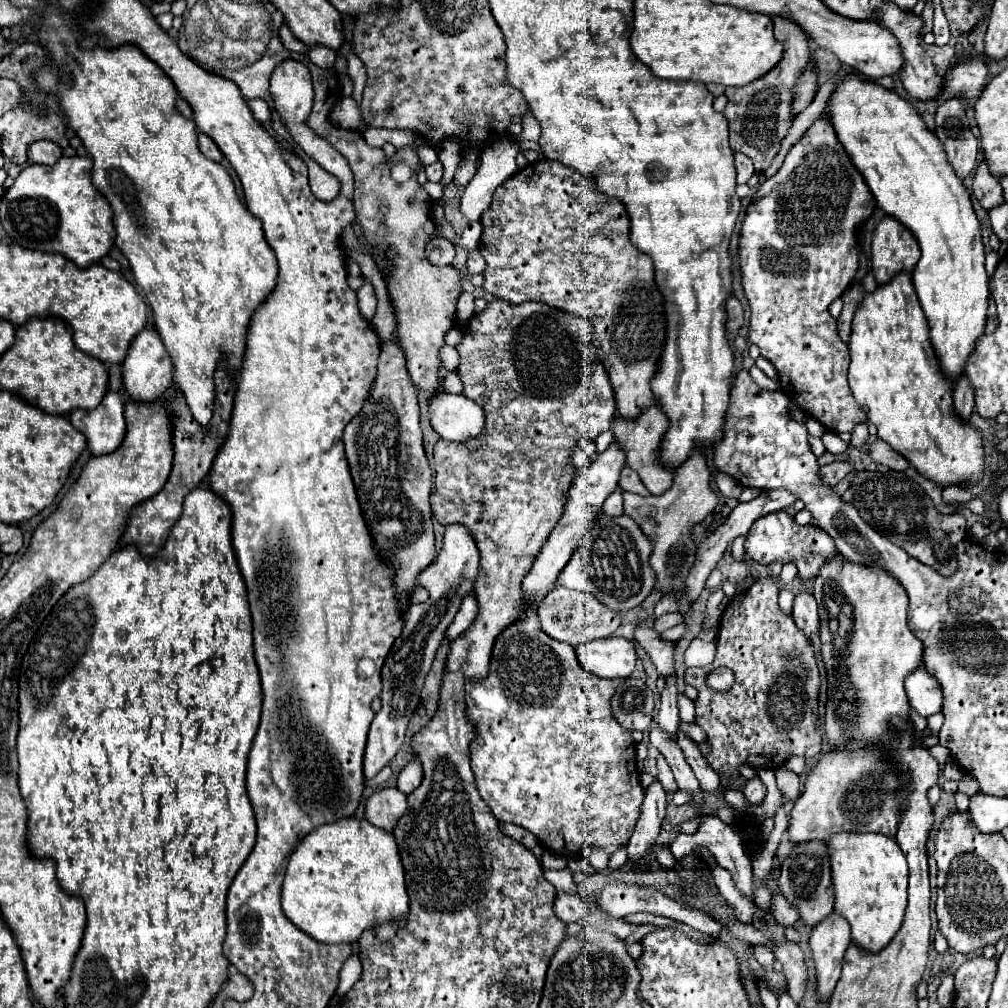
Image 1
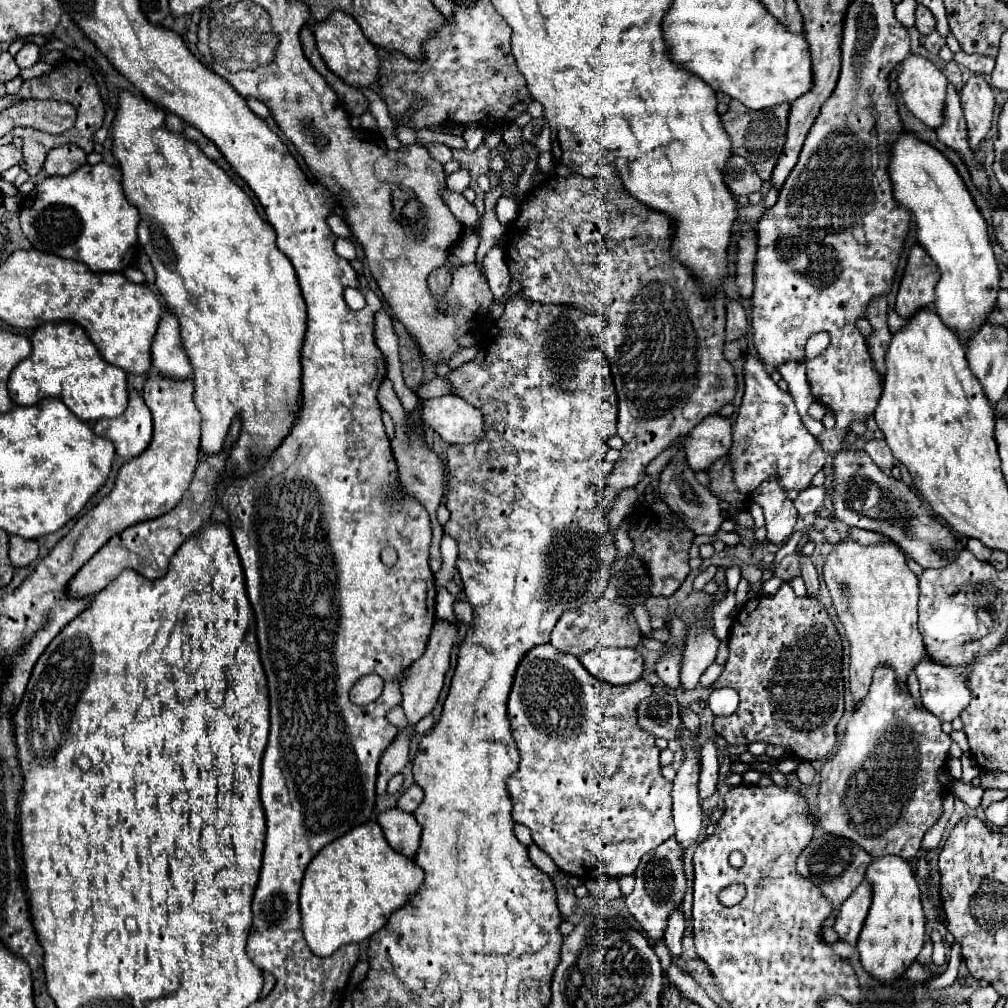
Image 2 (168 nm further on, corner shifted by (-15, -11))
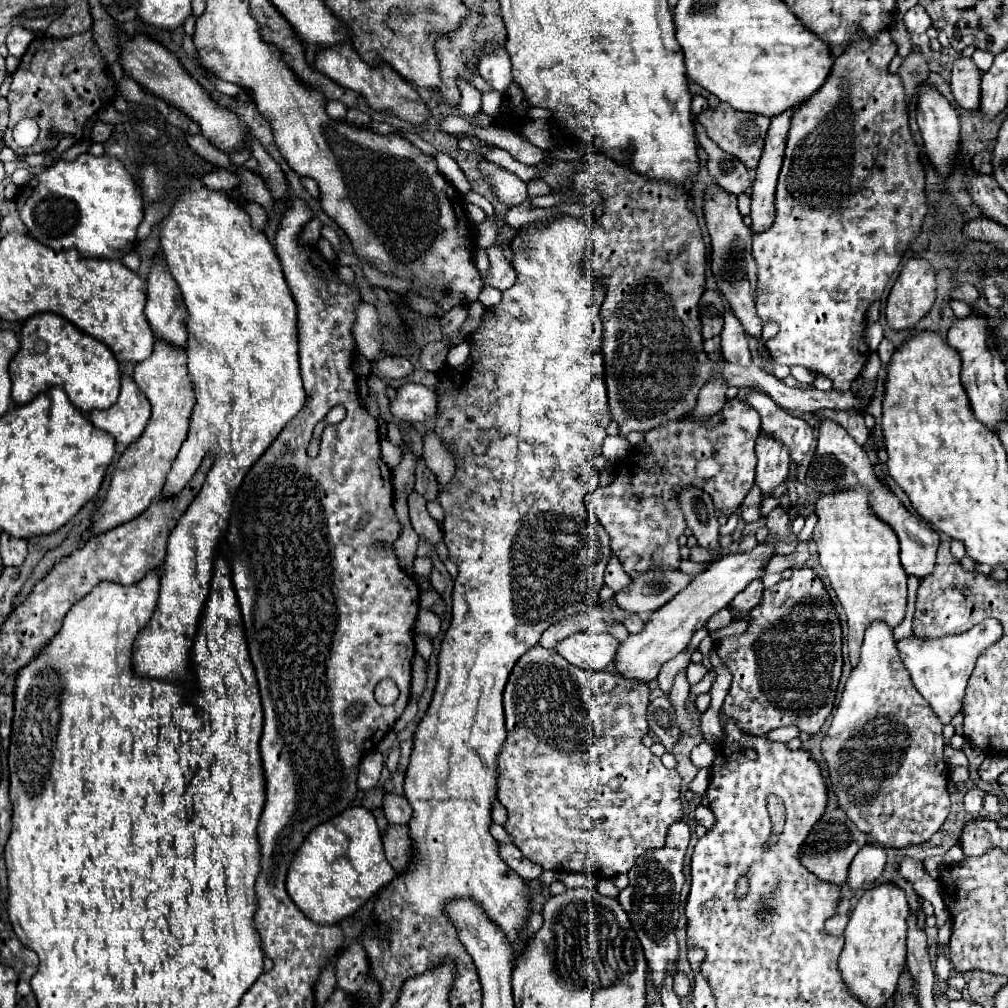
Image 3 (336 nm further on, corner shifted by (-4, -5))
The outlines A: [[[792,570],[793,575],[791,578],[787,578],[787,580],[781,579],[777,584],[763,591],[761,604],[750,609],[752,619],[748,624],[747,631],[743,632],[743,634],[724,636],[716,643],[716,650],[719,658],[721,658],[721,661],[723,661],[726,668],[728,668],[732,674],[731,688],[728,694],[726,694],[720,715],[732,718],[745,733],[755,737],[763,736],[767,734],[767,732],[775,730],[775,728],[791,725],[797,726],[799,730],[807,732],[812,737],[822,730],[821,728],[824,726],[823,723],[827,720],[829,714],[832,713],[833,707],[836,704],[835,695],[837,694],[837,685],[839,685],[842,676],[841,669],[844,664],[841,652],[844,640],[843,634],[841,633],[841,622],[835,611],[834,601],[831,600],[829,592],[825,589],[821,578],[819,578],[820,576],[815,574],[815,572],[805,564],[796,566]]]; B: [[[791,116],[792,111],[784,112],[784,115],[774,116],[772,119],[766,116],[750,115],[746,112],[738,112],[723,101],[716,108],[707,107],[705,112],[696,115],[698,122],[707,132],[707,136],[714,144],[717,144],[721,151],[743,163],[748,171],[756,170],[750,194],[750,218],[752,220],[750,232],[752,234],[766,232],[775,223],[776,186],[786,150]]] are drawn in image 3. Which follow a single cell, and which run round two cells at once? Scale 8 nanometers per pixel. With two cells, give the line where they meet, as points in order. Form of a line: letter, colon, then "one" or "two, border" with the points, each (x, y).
A: one
B: two, border (770, 119), (763, 144), (756, 169)

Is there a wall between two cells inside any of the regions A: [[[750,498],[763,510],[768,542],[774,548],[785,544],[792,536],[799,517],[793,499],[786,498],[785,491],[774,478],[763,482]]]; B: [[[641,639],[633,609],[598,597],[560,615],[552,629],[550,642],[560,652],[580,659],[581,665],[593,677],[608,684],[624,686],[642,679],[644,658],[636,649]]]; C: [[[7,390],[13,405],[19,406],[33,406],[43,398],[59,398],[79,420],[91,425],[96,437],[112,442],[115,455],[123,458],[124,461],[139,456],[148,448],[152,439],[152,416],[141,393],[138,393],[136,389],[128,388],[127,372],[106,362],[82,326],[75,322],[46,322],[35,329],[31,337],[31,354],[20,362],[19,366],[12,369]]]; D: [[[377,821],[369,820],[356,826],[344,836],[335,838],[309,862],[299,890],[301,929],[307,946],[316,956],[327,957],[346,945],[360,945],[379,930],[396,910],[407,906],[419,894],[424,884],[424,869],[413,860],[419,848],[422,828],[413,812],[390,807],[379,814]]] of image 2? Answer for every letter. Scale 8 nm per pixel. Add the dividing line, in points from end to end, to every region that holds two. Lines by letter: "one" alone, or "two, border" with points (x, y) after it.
A: one
B: two, border (635, 648), (599, 646), (590, 649), (580, 658)
C: two, border (128, 388), (127, 404), (119, 415), (101, 418), (90, 424)
D: two, border (377, 821), (386, 841), (397, 851), (412, 859)

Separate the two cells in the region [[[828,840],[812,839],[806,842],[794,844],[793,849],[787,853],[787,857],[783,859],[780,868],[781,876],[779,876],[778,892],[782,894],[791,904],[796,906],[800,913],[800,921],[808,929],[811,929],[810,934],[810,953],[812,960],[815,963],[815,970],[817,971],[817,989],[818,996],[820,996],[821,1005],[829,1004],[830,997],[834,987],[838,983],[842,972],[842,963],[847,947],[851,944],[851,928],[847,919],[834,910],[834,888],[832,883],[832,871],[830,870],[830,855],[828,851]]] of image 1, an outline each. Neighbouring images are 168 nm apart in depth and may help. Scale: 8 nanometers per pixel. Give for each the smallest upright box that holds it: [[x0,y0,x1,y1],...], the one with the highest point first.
[[778,839,835,929],[810,910,851,1005]]

